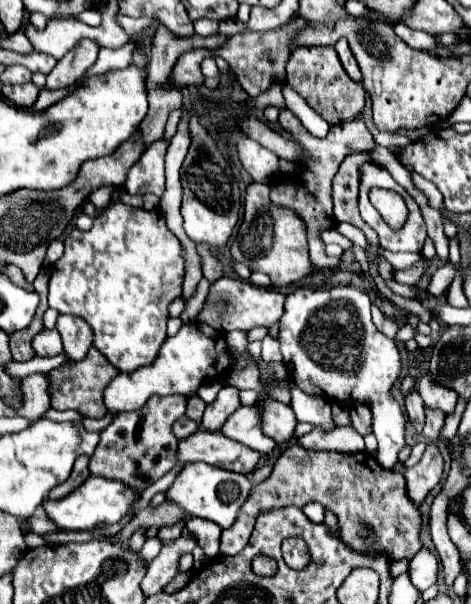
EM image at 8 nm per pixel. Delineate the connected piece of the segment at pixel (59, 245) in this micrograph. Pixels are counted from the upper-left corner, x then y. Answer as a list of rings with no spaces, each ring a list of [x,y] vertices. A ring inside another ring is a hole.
[[[53,240],[47,247],[46,256],[43,266],[45,268],[51,268],[55,262],[61,258],[64,254],[64,243],[61,240]]]

